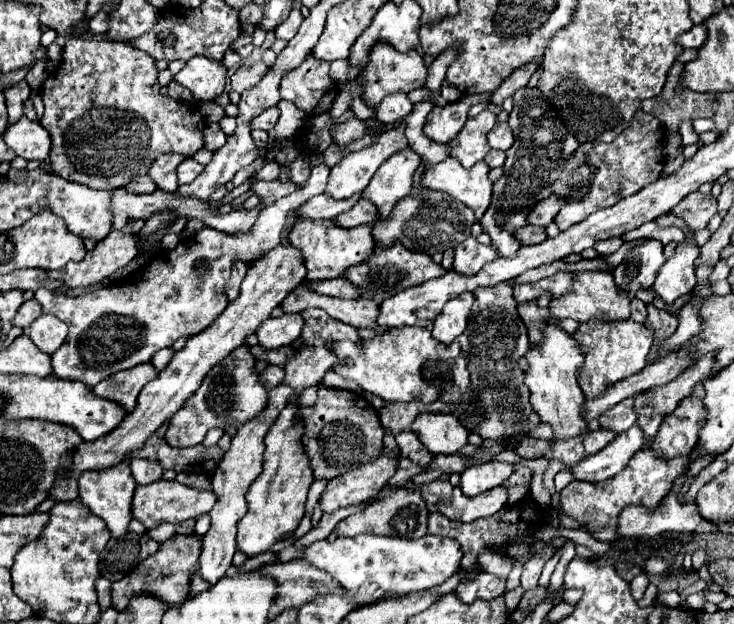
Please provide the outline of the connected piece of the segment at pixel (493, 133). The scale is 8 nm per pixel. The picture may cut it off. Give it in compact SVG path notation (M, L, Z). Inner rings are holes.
M496 124L490 132L488 132L488 142L492 148L496 150L508 150L514 142L514 136L512 136L512 130L508 124Z

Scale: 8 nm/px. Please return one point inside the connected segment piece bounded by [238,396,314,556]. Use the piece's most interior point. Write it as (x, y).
(276, 500)

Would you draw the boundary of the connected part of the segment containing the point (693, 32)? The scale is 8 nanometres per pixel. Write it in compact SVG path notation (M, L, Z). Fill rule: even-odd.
M702 24L690 28L688 32L684 32L682 36L676 38L676 44L680 44L682 48L700 48L706 40L706 28Z

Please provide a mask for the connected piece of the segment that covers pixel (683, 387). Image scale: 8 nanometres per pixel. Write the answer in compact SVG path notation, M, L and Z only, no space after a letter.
M702 356L696 360L696 364L686 368L672 382L658 388L650 388L648 392L636 396L634 400L634 412L638 414L636 424L642 428L646 442L652 442L652 436L656 436L664 416L674 412L678 402L684 396L688 396L688 392L692 392L694 384L706 380L710 374L712 374L712 356Z

